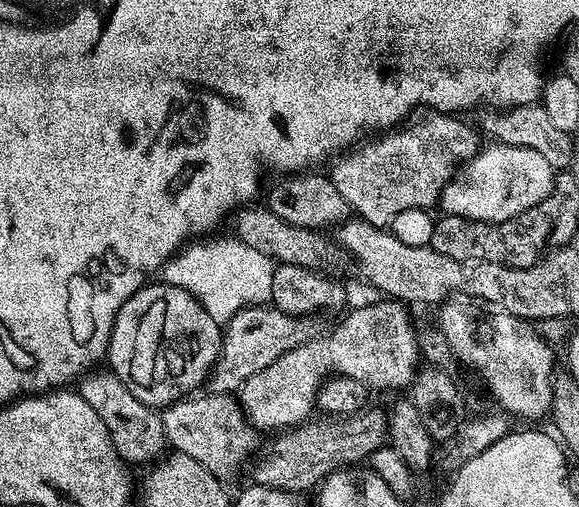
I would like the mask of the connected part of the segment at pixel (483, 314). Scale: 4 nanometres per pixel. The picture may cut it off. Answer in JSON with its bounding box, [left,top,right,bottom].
[440,298,556,420]

